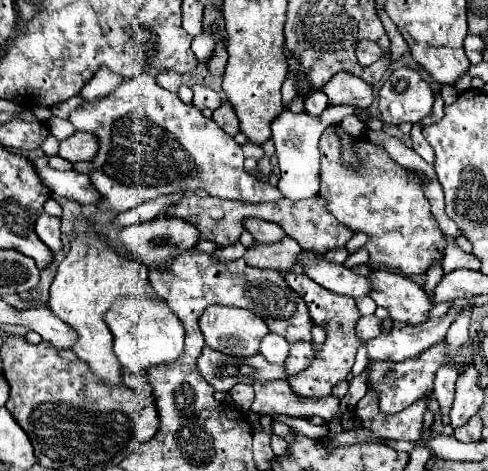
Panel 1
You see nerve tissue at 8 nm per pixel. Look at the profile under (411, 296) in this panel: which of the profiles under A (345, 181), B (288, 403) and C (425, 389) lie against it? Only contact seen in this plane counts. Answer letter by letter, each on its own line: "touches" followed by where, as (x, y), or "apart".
A: touches (391, 270)
B: apart
C: apart

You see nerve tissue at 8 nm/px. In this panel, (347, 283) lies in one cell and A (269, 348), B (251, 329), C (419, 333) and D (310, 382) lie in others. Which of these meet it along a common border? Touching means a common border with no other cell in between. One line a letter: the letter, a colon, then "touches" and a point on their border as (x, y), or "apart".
A: apart
B: apart
C: apart
D: touches (328, 289)

